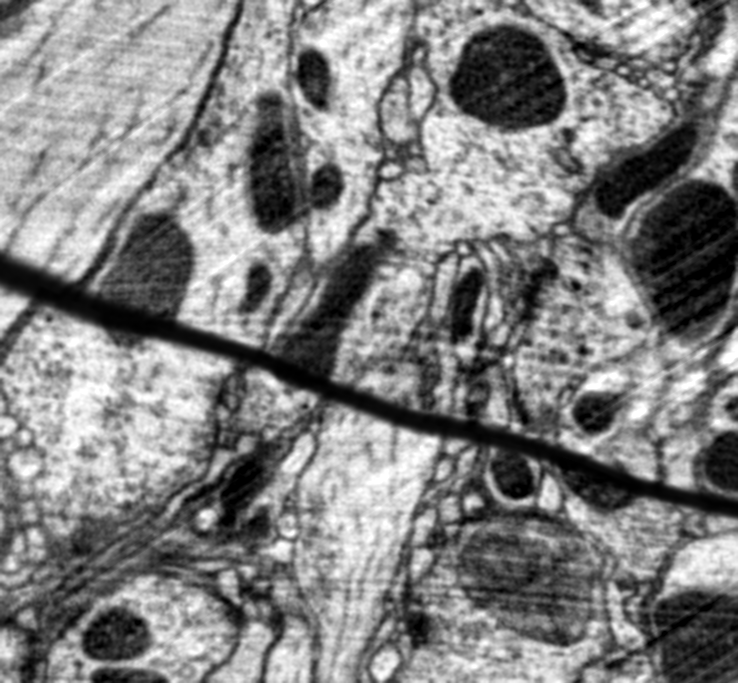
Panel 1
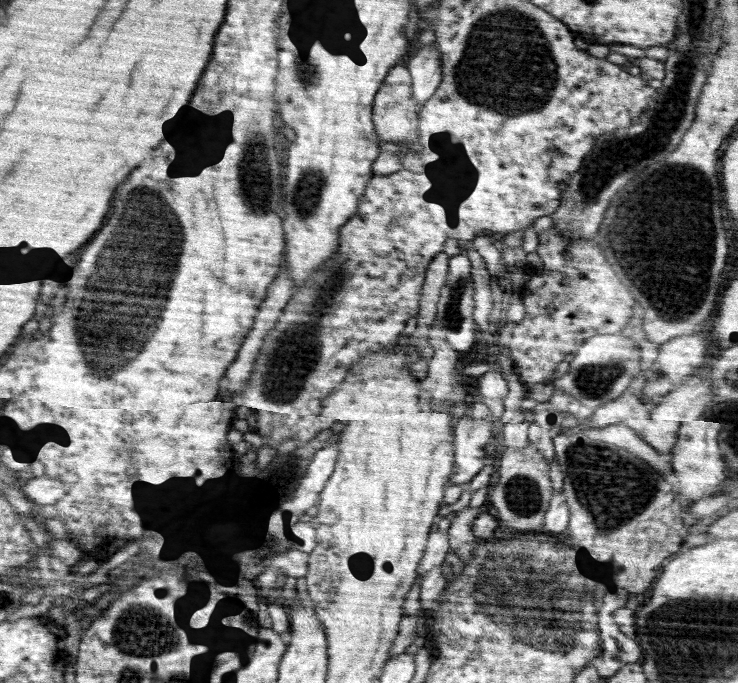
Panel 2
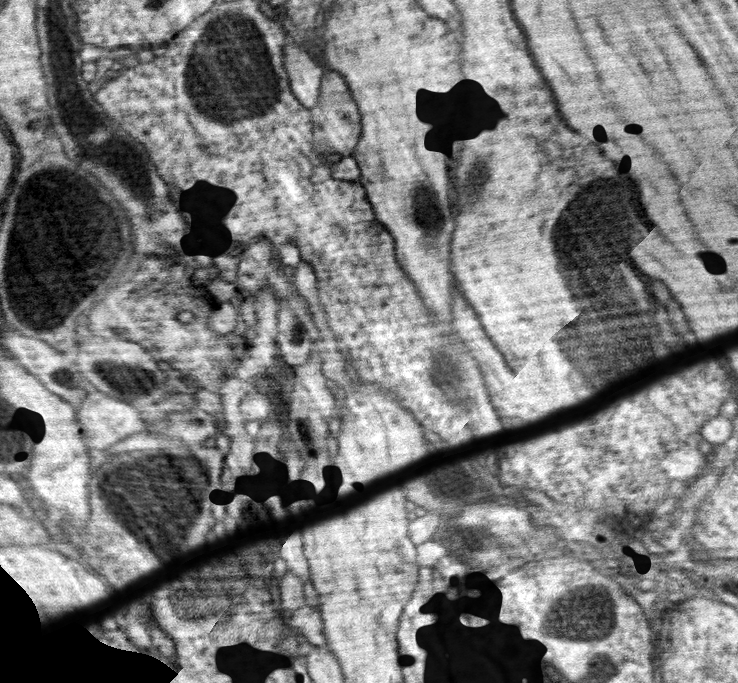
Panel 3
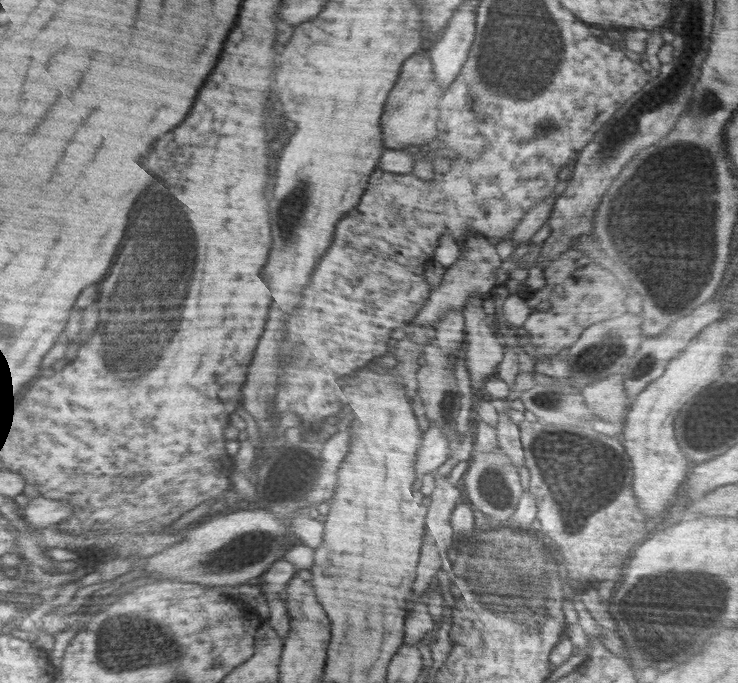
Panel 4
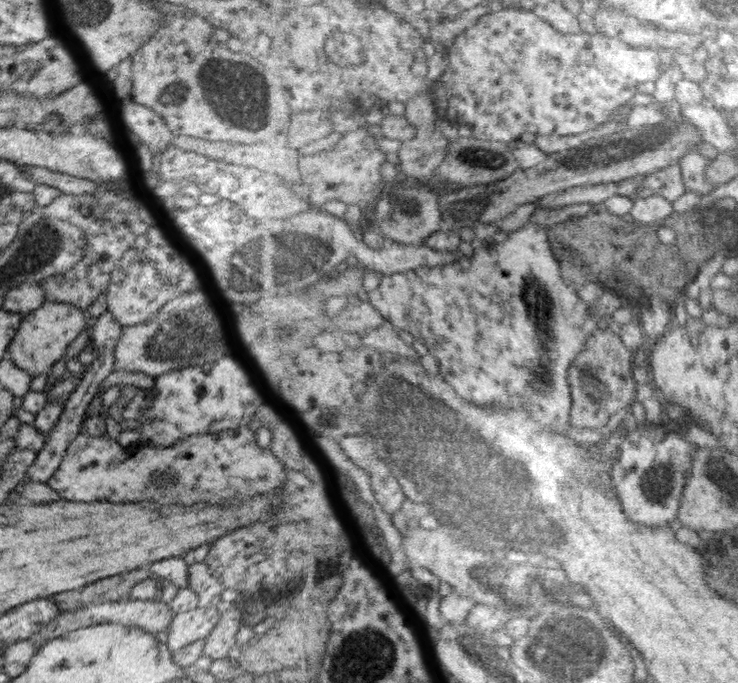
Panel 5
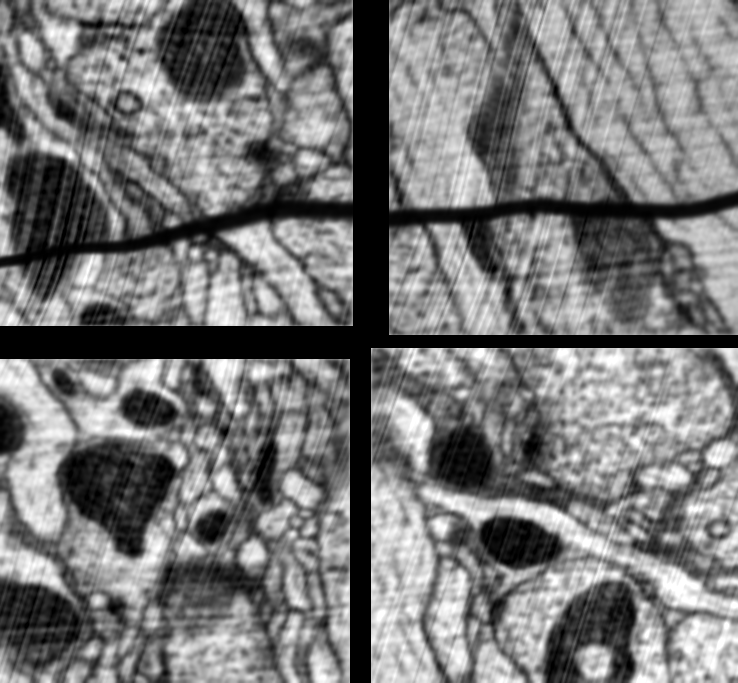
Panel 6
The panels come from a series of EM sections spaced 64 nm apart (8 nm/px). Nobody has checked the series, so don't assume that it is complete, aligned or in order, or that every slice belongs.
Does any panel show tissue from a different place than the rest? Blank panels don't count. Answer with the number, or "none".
5

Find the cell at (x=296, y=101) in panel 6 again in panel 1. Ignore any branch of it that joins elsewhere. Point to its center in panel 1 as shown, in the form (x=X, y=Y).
(x=396, y=124)

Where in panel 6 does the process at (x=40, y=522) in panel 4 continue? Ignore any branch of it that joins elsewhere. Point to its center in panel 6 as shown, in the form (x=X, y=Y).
(x=672, y=477)

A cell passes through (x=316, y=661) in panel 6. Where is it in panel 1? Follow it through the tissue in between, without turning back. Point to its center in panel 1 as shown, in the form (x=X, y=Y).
(x=385, y=663)

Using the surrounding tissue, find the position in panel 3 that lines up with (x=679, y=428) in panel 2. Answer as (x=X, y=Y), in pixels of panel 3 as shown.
(x=70, y=426)

